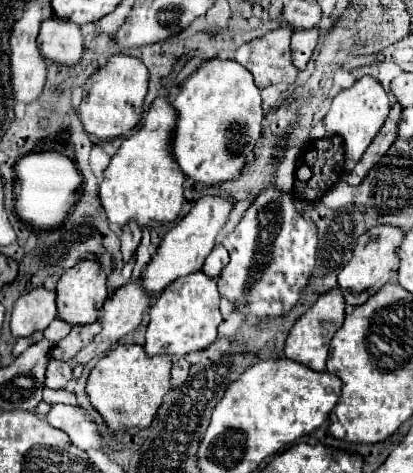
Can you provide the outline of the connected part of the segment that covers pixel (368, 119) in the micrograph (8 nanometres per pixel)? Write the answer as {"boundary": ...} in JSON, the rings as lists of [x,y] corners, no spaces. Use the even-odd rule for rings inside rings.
{"boundary":[[[364,76],[352,88],[342,90],[334,98],[332,108],[324,118],[326,136],[342,136],[346,156],[350,160],[358,162],[362,158],[362,154],[366,152],[366,148],[370,146],[370,142],[374,140],[374,136],[384,126],[384,122],[388,118],[388,112],[390,112],[390,94],[382,88],[382,84],[376,78]]]}

